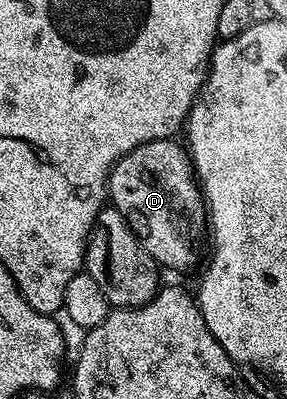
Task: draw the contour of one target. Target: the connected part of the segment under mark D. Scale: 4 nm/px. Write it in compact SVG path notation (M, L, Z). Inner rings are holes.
M174 138L149 141L121 157L107 178L107 193L110 206L125 217L139 244L160 268L183 271L199 259L194 235L199 211L201 215L201 188L186 146L175 142L179 141Z

